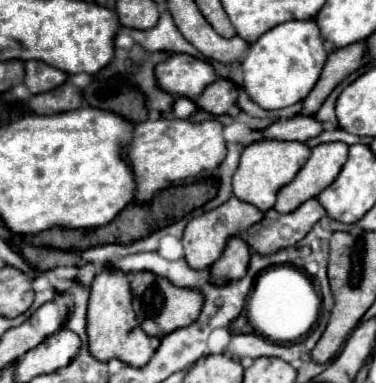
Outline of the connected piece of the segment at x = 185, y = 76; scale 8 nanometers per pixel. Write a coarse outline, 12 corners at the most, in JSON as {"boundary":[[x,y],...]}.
{"boundary":[[169,55],[155,65],[159,89],[199,97],[217,75],[191,55]]}

